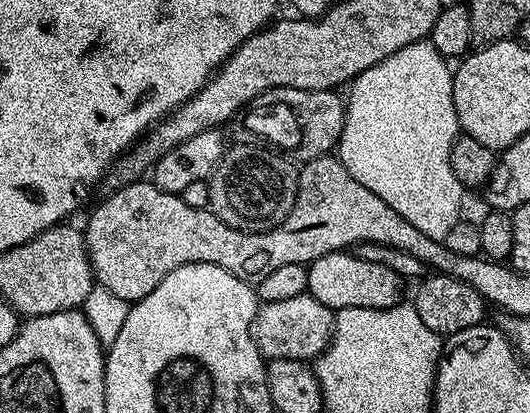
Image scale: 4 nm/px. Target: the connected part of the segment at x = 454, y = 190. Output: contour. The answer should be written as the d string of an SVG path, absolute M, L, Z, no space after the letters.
M429 41L404 45L404 49L396 49L392 57L384 57L384 61L372 65L372 69L364 69L364 73L349 84L350 100L347 98L344 103L342 135L336 144L336 158L364 189L372 189L380 201L392 205L392 209L396 209L404 221L416 225L420 233L443 241L448 237L448 229L464 215L464 188L456 181L450 164L450 150L460 134L456 105L452 101L453 88L451 64Z

